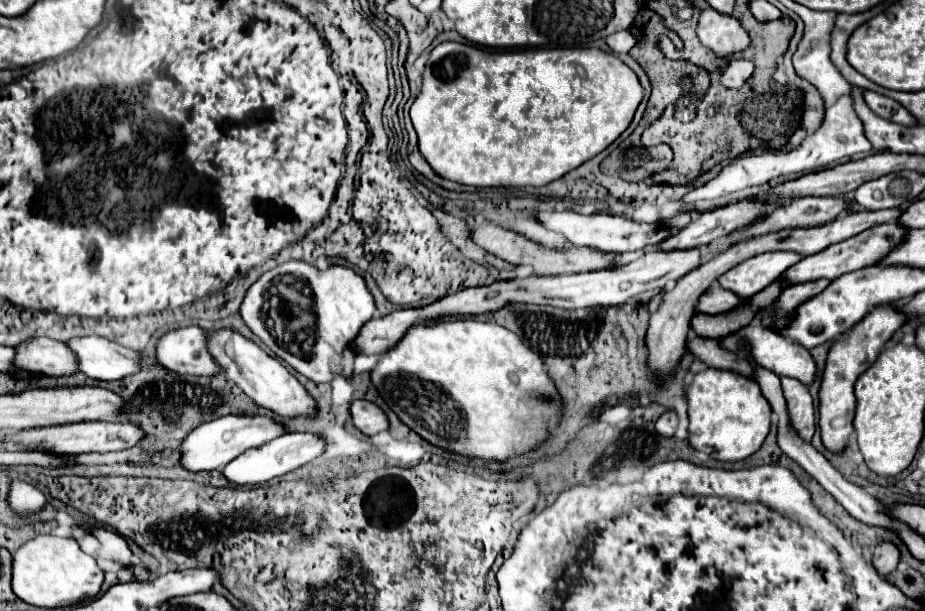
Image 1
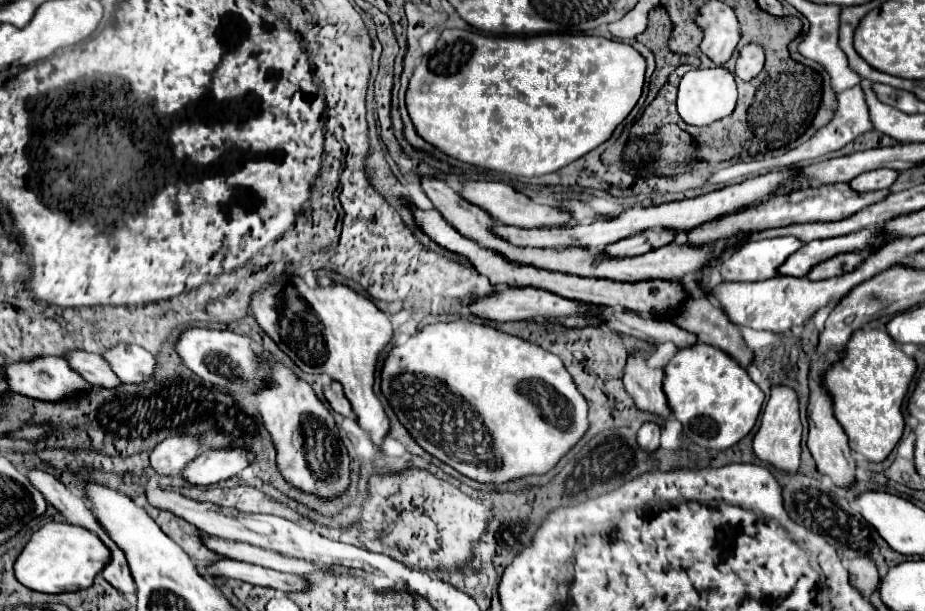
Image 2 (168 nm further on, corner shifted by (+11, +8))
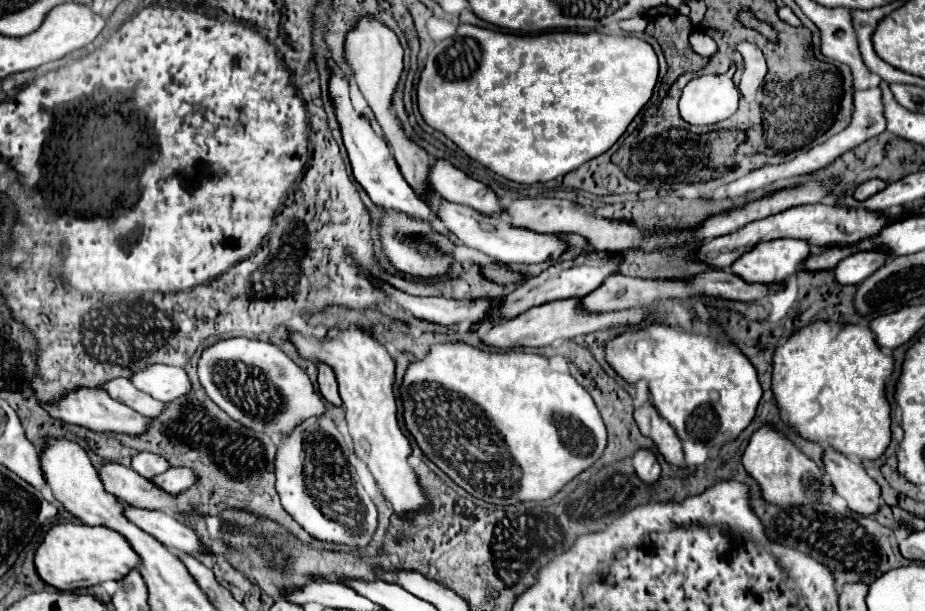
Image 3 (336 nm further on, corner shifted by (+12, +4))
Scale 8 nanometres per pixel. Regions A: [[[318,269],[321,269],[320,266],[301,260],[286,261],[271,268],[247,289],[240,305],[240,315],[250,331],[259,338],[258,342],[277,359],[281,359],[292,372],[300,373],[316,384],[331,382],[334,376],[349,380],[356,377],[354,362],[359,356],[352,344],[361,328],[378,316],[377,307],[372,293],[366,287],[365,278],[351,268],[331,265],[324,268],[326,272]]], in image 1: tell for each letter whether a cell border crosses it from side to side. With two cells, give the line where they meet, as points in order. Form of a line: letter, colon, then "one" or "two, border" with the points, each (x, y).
A: one

